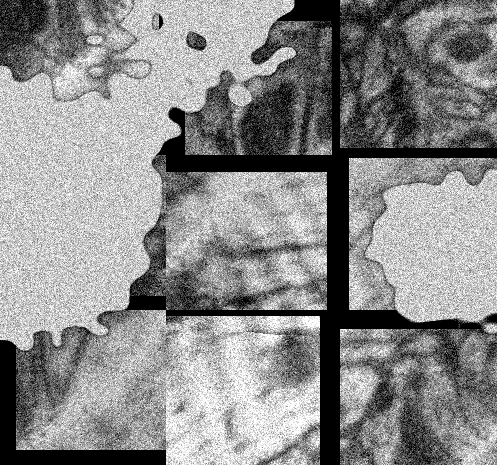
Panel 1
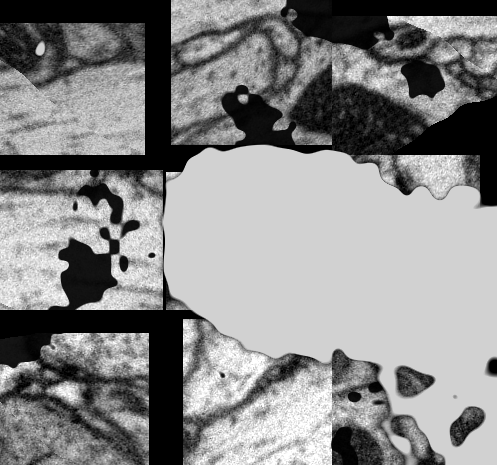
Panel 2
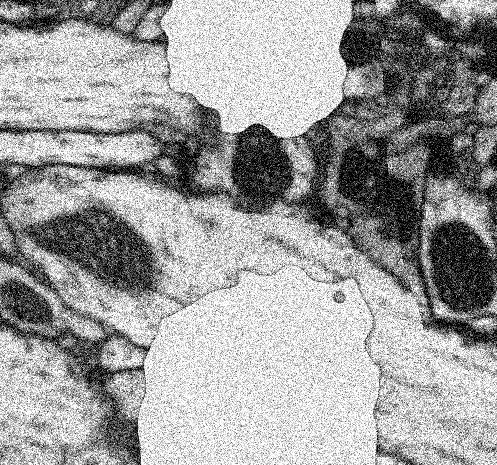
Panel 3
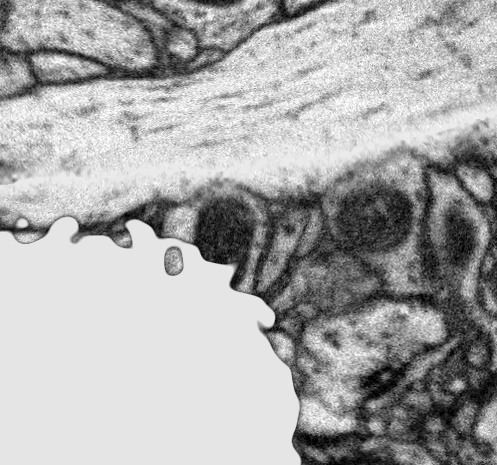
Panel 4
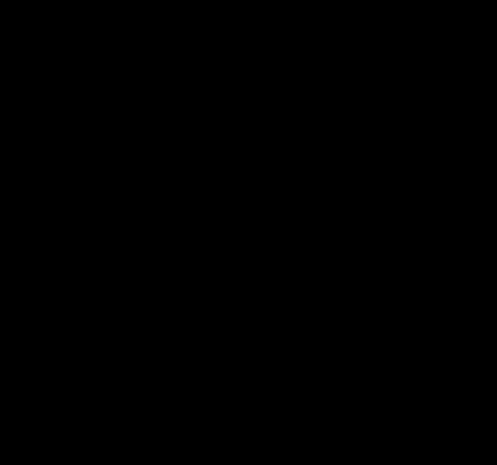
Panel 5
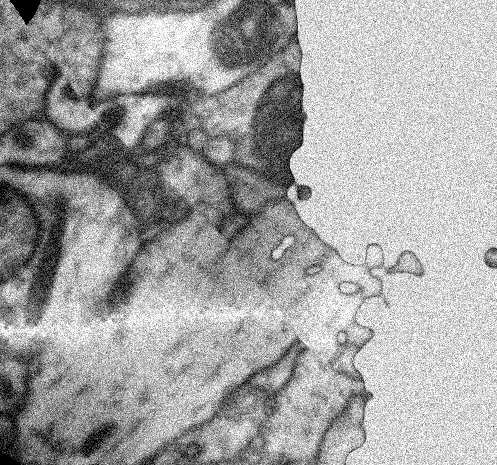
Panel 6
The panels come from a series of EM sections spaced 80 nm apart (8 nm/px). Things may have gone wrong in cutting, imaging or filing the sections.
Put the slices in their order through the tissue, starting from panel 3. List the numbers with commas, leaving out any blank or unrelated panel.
3, 1, 4, 2, 6

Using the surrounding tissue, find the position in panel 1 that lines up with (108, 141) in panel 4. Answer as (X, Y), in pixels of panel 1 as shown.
(245, 400)

